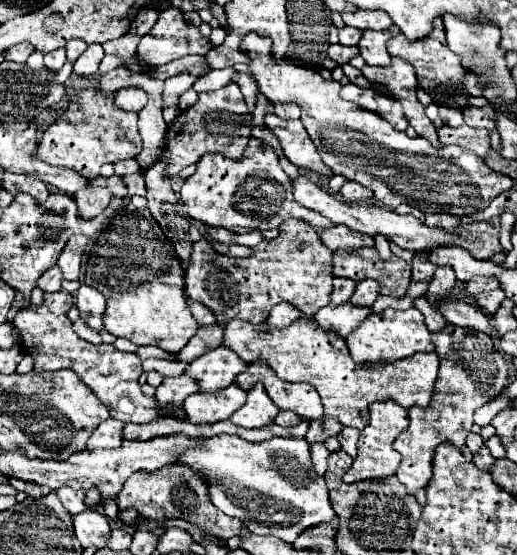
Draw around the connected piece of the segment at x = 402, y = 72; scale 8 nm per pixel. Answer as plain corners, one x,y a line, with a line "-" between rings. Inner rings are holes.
392,58
392,66
380,68
380,66
364,66
362,74
384,88
390,90
390,94
402,104
404,114
408,122
414,126
418,136
428,138
432,144
440,146
436,138
436,126
430,118
424,116
424,106
416,98
418,80
414,74
414,68
408,62
402,62
400,58

